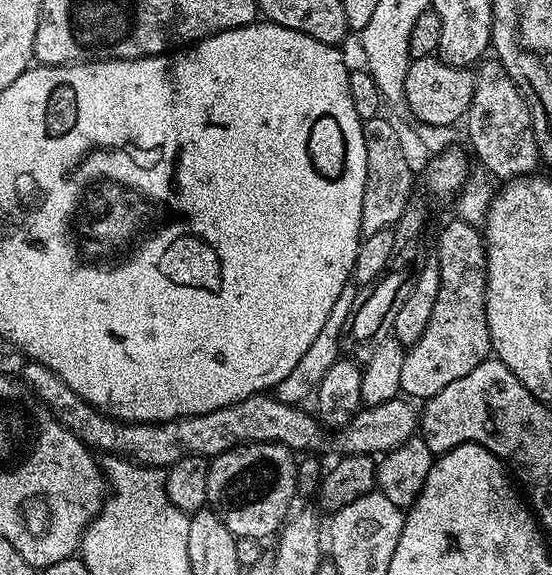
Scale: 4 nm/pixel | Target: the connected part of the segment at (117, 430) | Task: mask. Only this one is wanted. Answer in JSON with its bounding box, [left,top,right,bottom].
[21,363,324,470]

